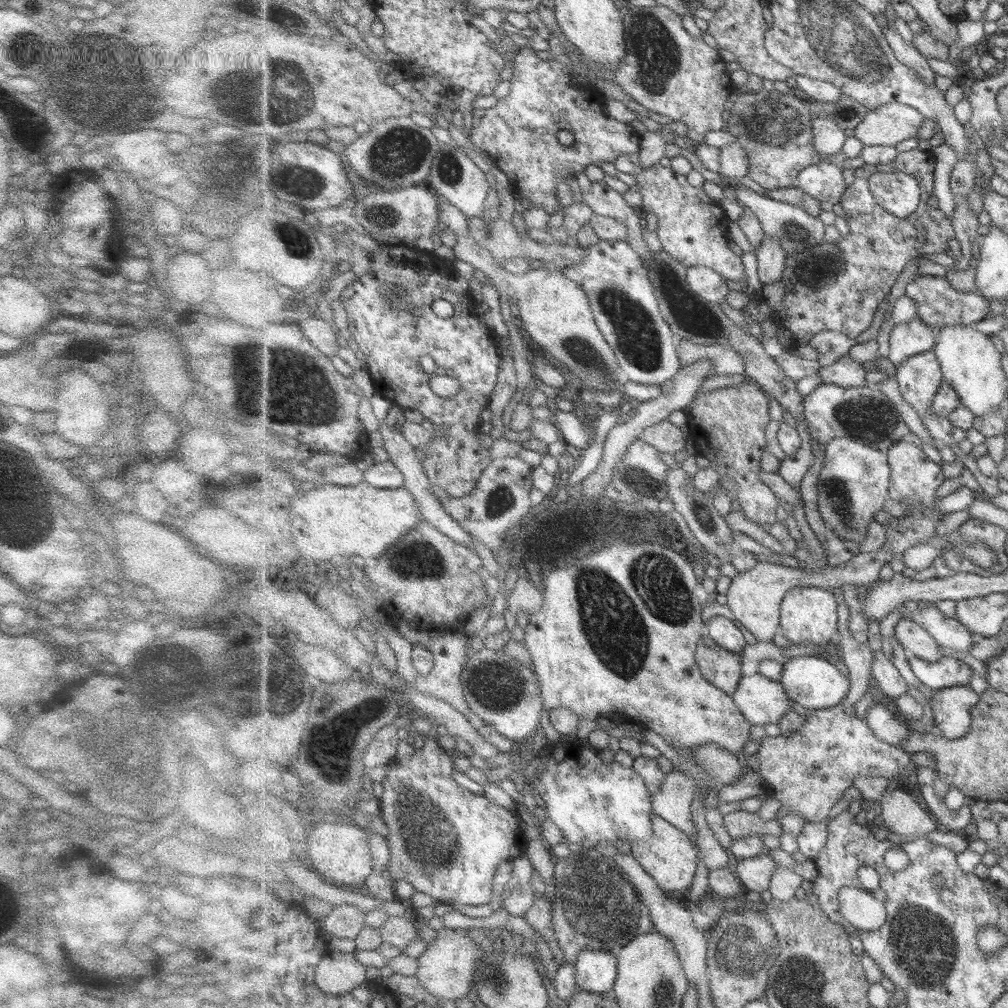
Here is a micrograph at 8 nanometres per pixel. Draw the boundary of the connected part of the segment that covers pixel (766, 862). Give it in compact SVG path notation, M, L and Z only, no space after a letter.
M766 850L753 858L736 859L733 871L748 894L755 897L770 889L773 873L777 871L777 862Z

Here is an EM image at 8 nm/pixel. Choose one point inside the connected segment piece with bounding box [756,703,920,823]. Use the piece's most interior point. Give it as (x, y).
(809, 771)

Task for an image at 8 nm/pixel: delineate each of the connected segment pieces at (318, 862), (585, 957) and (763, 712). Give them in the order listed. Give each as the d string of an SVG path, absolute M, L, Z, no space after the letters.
M321 824L309 836L311 866L327 880L339 882L352 889L363 889L367 878L373 875L373 857L369 852L369 834L351 824Z
M582 950L577 962L577 986L601 994L613 990L618 977L617 954L610 951Z
M760 672L743 677L732 697L749 723L758 727L764 728L772 723L783 722L785 713L791 709L789 706L791 698L784 686Z

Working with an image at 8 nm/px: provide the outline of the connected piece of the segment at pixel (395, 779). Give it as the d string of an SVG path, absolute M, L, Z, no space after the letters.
M426 737L421 741L421 747L415 747L414 754L408 760L399 760L399 762L393 762L389 766L389 778L387 782L383 782L385 790L389 792L397 792L397 800L400 802L399 806L389 812L389 816L385 814L385 822L389 827L390 833L386 836L390 844L391 851L391 864L389 864L389 870L393 874L393 880L405 880L409 882L415 891L424 892L432 896L437 902L443 904L466 904L467 906L481 906L481 905L495 905L496 900L493 898L493 878L497 874L497 868L503 864L503 862L514 862L516 857L524 854L528 847L527 838L525 838L525 832L521 829L519 820L514 818L515 814L510 809L499 806L497 803L489 801L484 795L473 794L471 790L467 790L463 786L459 786L453 778L455 774L455 764L453 759L436 739Z

